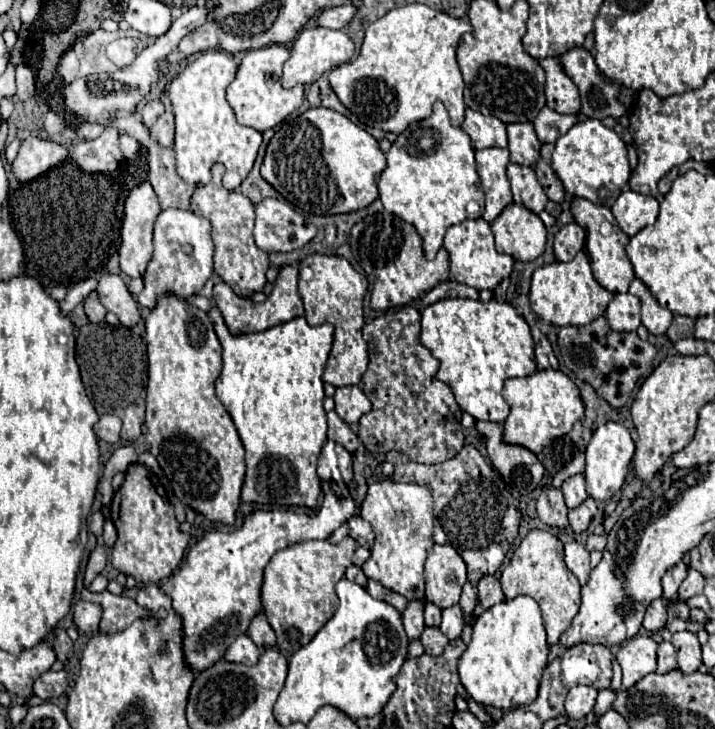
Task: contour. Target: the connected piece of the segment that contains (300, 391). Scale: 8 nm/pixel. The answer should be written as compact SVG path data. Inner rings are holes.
M211 308L209 320L215 326L217 338L223 346L223 370L215 382L215 392L221 404L231 414L241 442L245 446L245 484L241 500L257 504L277 506L307 506L315 508L321 494L321 480L315 472L317 456L327 440L327 416L323 410L323 380L325 362L333 344L333 326L329 322L321 326L309 326L305 318L293 318L255 334L229 332L219 308Z

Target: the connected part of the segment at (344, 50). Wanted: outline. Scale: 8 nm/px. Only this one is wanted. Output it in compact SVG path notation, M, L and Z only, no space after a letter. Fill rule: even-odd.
M319 26L305 28L301 30L301 34L297 36L291 48L291 58L283 66L283 86L293 88L295 84L311 84L323 72L329 72L339 64L351 60L353 54L355 54L355 44L343 30L331 30L331 28L319 28Z

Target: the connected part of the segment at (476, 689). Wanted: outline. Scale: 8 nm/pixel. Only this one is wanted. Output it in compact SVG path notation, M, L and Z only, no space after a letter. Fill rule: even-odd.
M521 594L487 608L475 620L473 640L459 658L459 678L477 704L509 710L537 698L539 678L547 668L547 656L549 644L539 604L531 596Z

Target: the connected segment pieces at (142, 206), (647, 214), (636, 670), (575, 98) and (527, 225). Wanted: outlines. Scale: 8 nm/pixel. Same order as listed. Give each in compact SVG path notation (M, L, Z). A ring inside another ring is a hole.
M149 182L133 188L129 198L125 200L125 218L123 218L123 228L121 228L119 264L121 264L121 272L125 272L131 278L139 278L147 270L147 262L151 260L151 250L153 250L153 224L155 224L155 218L159 216L159 212L161 212L159 200L157 200Z
M625 188L613 204L613 216L627 236L635 236L641 228L653 224L659 214L659 202L653 196Z
M635 636L621 644L617 662L623 670L623 688L631 688L643 676L657 670L657 646L651 636Z
M545 58L545 60L541 60L541 66L547 76L547 84L545 84L547 106L561 114L579 114L579 110L581 110L579 90L571 82L571 78L561 70L557 60Z
M509 204L491 222L495 236L495 248L501 254L509 254L515 260L529 262L545 252L547 230L541 218L527 210L523 204Z

